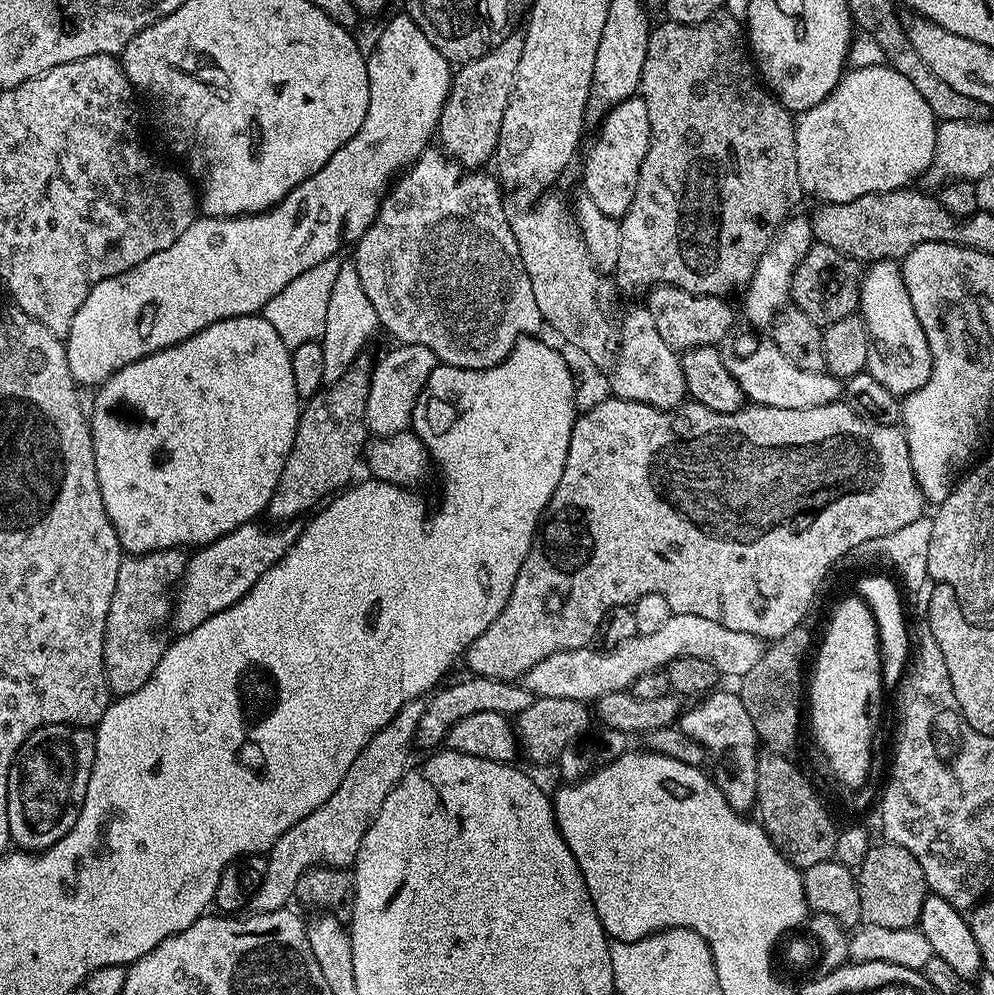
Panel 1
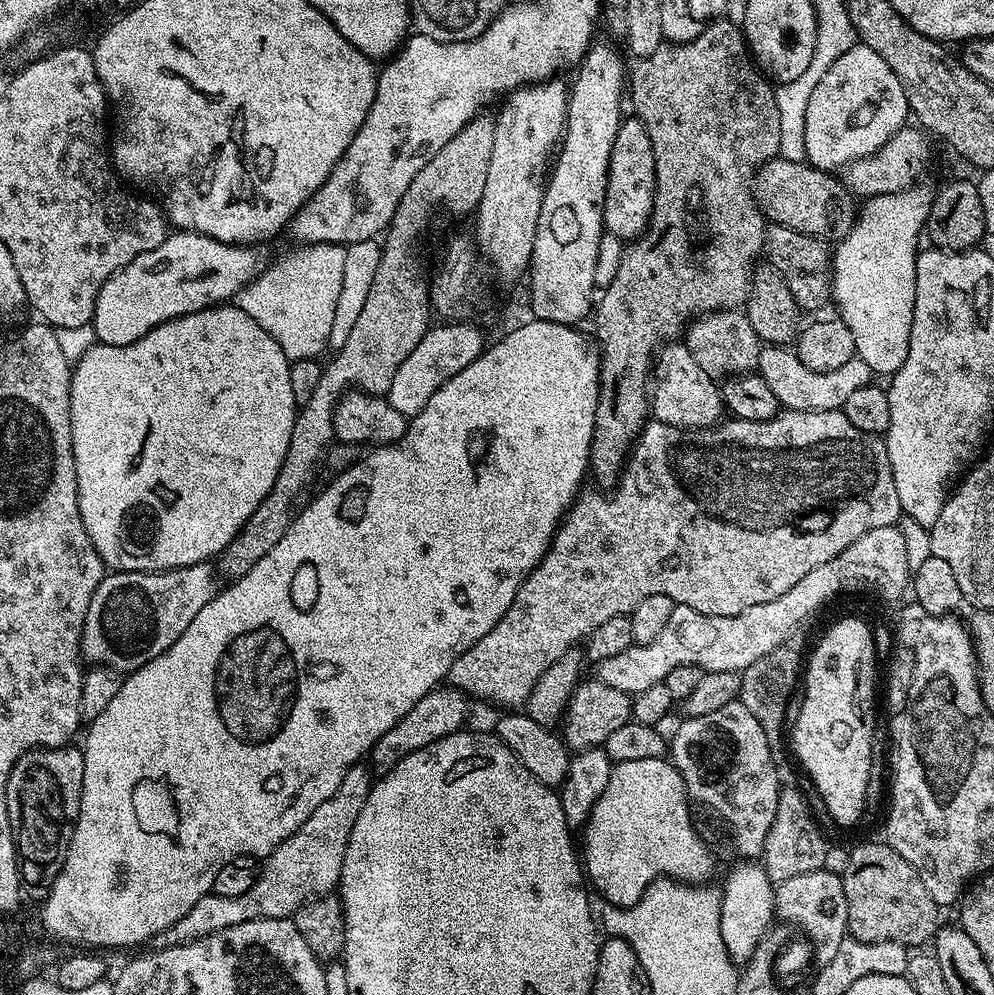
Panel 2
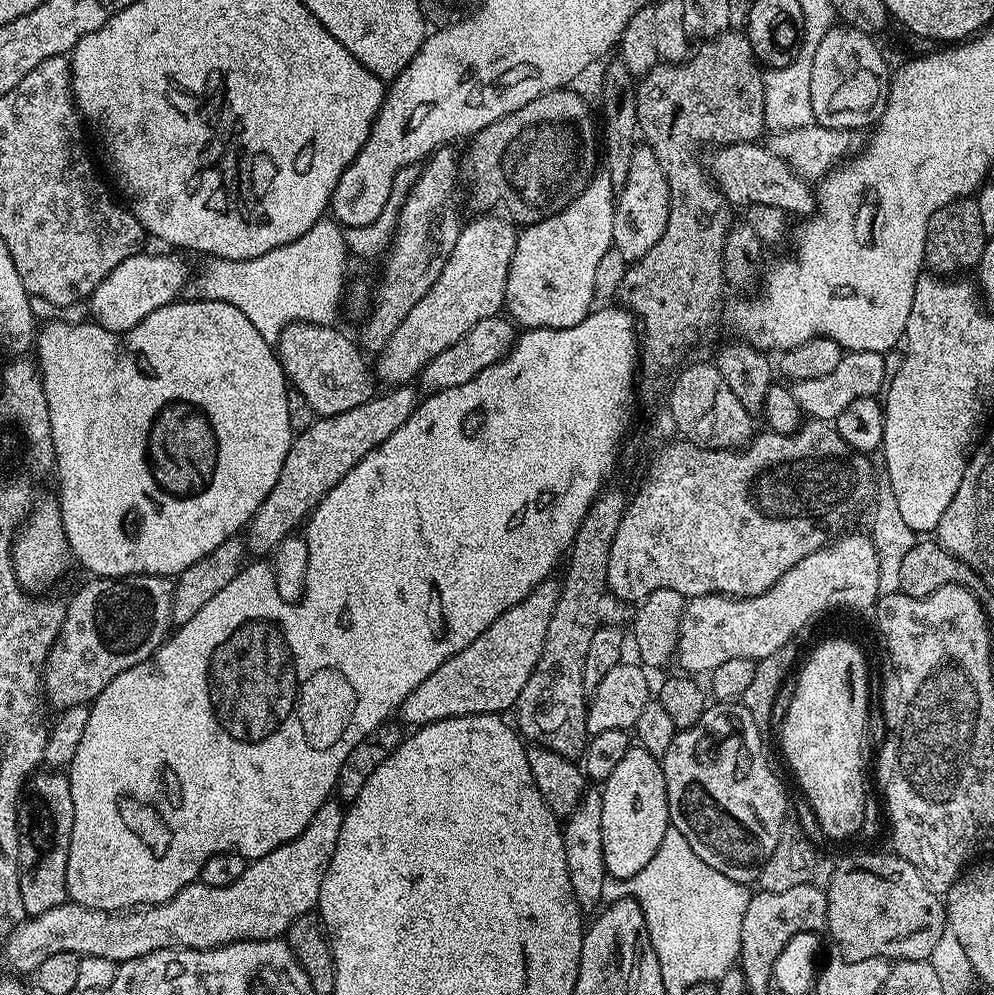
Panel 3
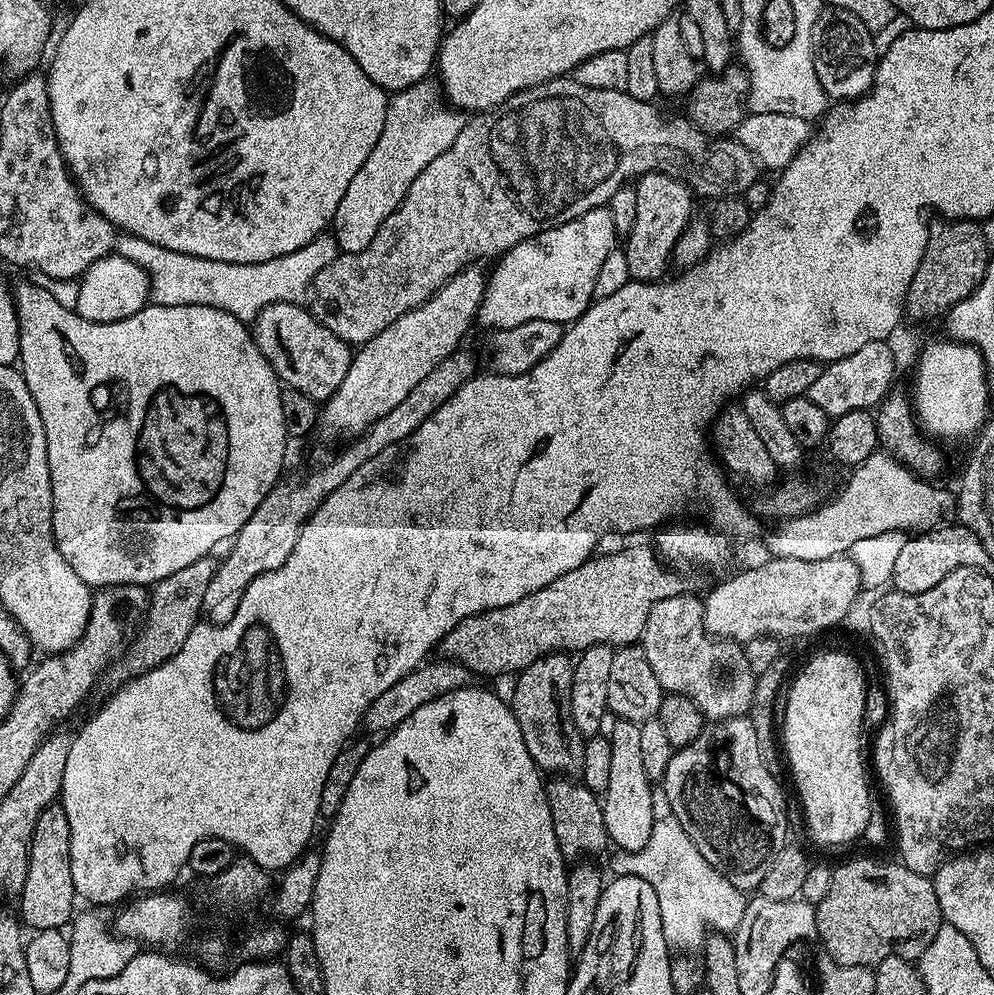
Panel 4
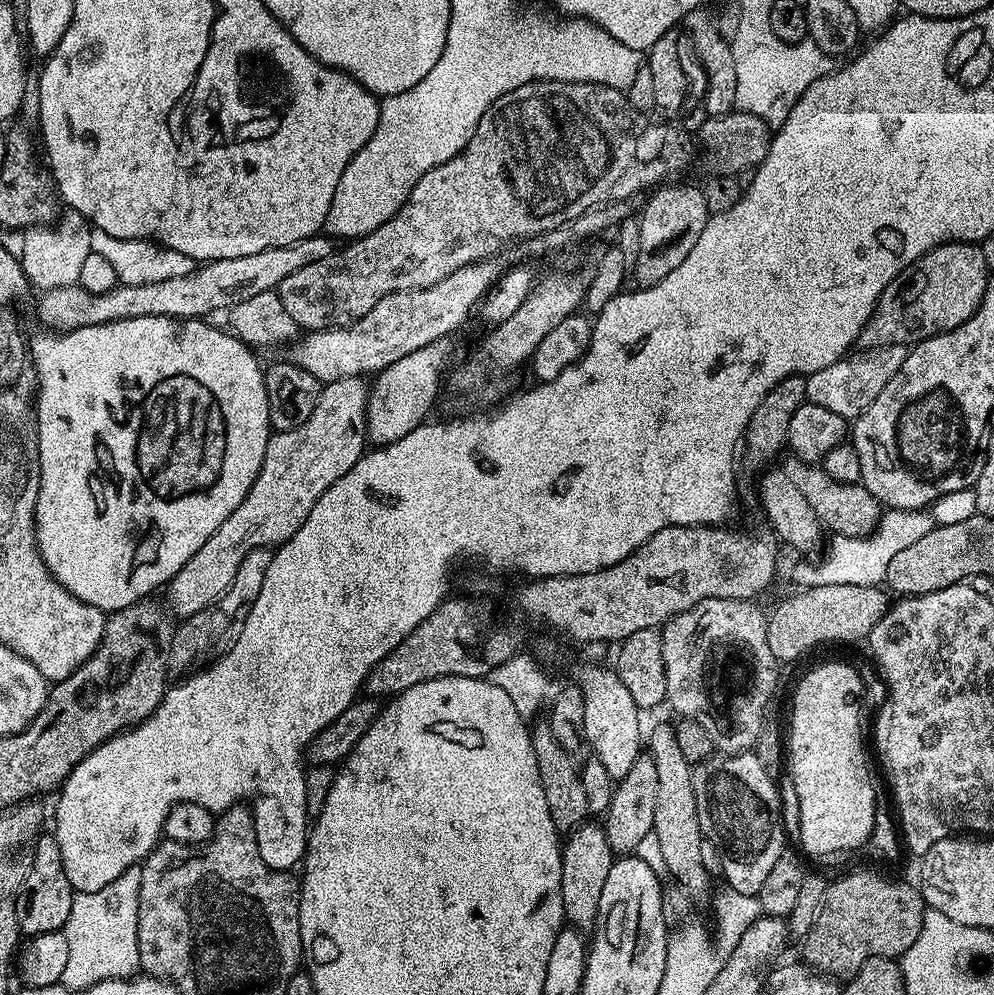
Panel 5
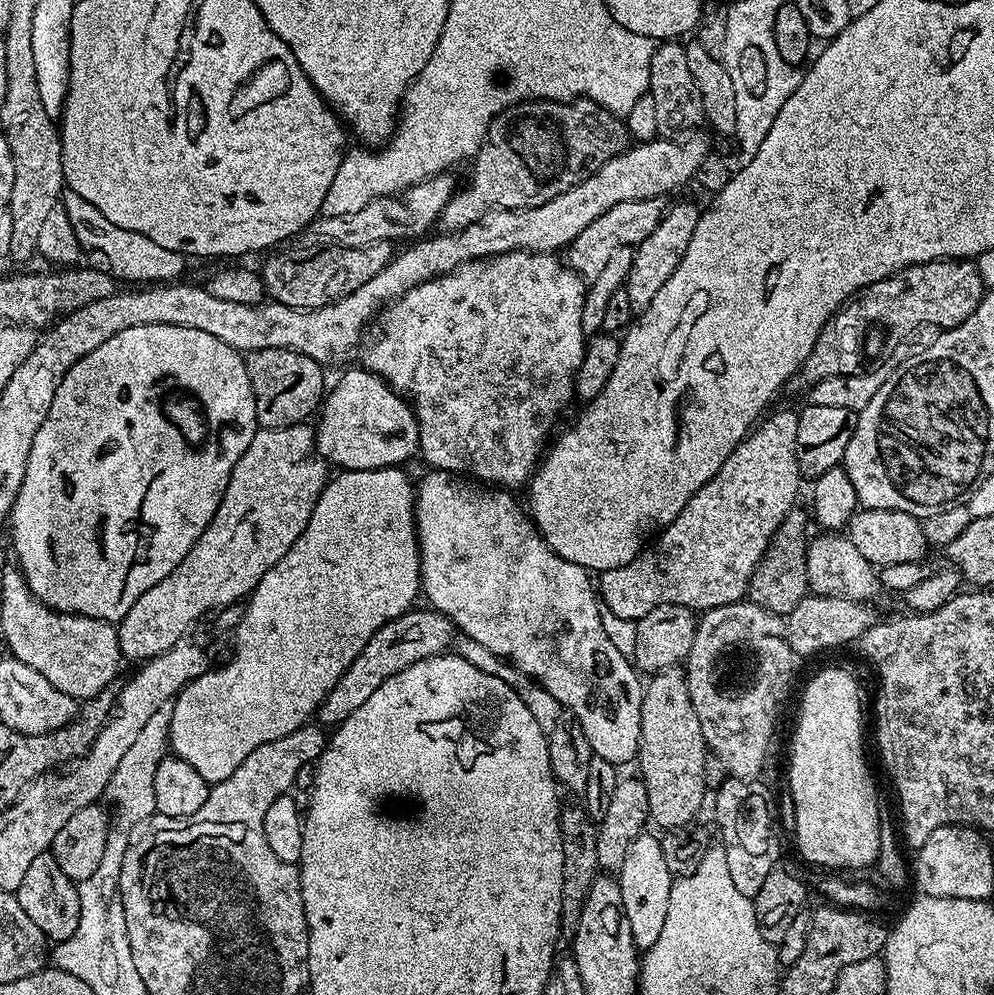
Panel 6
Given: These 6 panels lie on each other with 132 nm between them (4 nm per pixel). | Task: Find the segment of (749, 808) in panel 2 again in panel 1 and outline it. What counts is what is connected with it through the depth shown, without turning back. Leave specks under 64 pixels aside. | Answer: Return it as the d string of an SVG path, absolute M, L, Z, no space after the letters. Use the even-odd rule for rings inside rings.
M712 690L697 702L693 708L685 707L678 721L678 727L686 734L693 736L704 748L705 753L724 752L716 760L714 771L716 784L722 790L726 802L738 813L744 814L756 802L758 786L758 737L754 730L754 722L750 722L750 714L746 714L746 706L740 701L735 691L718 692Z

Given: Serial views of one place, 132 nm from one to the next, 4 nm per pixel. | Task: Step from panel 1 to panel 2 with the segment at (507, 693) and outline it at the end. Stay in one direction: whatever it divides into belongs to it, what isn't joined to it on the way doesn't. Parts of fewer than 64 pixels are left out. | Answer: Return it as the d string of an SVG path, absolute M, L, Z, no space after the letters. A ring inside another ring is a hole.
M440 686L427 692L375 743L368 755L369 759L373 760L379 769L377 771L385 772L393 768L406 754L461 731L468 714L468 704L470 705L470 702L466 695L448 686Z

